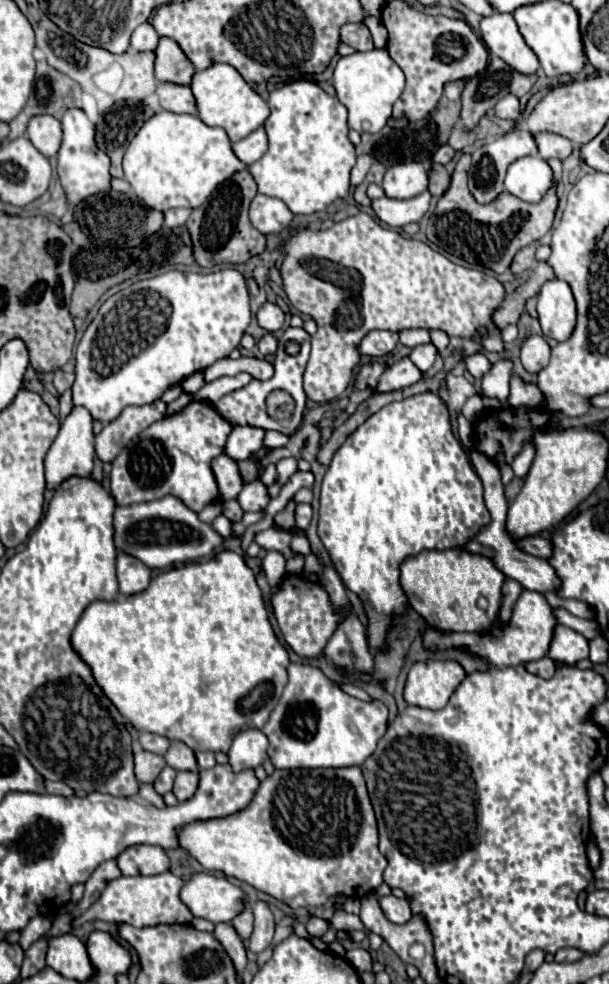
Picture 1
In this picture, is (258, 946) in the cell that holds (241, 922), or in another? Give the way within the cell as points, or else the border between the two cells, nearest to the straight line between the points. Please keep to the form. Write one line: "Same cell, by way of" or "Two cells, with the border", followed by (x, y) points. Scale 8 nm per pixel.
Two cells, with the border (245, 942), (248, 941), (253, 931), (254, 914), (252, 911), (252, 904)

